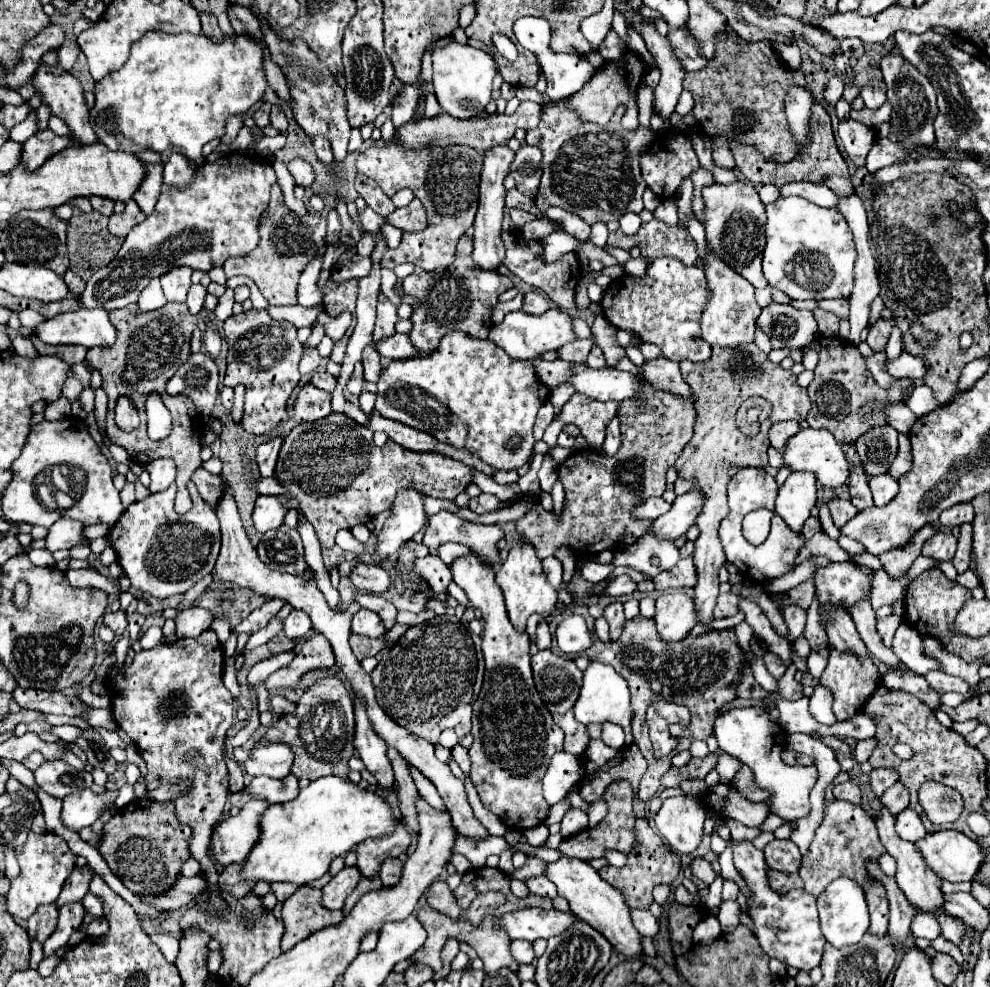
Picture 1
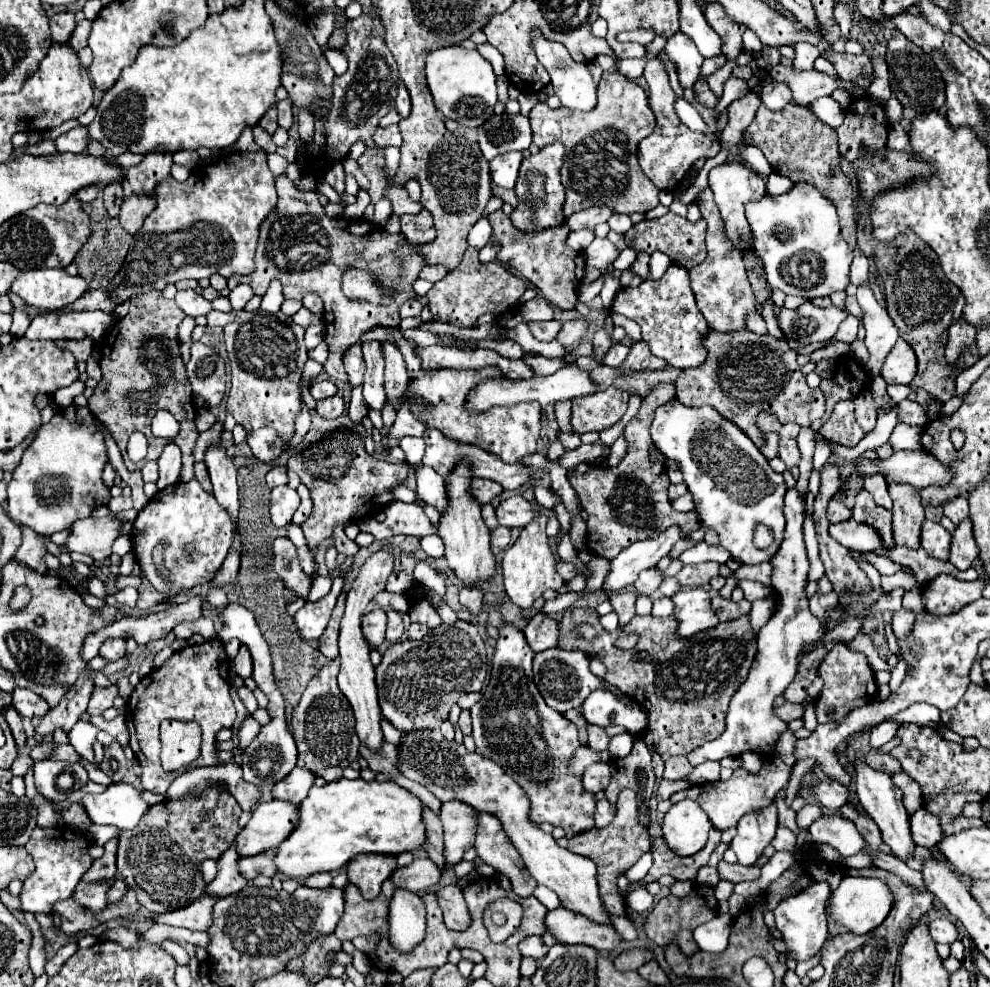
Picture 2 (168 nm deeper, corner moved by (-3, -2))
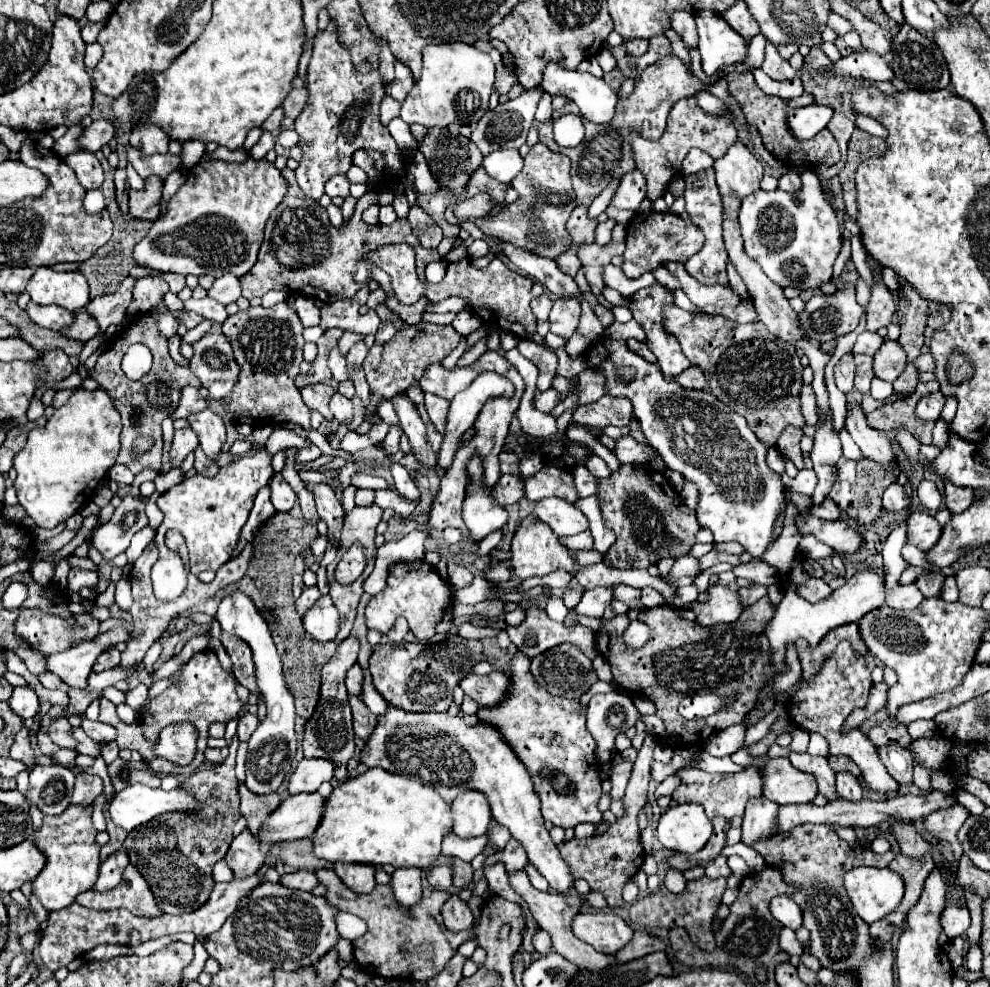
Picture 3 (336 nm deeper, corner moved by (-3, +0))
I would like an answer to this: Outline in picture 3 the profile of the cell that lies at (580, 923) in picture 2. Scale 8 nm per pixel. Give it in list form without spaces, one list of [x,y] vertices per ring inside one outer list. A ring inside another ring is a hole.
[[[579,912],[573,918],[571,930],[597,952],[611,956],[633,938],[633,930],[611,912]]]

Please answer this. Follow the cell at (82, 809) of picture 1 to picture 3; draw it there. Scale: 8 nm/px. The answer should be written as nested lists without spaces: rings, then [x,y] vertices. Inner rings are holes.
[[[131,784],[109,800],[109,816],[111,820],[131,832],[139,824],[153,820],[163,812],[195,812],[199,810],[199,802],[191,792],[183,788],[175,788],[171,792],[163,792],[161,788],[149,788],[145,784]]]

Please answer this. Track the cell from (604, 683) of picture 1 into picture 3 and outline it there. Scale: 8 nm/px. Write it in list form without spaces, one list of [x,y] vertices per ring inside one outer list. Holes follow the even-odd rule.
[[[619,692],[595,694],[587,706],[587,730],[595,732],[597,758],[601,764],[609,762],[615,752],[615,736],[625,732],[639,718],[637,708],[629,696]]]

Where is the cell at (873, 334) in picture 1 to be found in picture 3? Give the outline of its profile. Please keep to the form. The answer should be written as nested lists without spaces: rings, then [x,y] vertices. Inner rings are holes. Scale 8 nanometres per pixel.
[[[885,340],[873,358],[875,358],[873,362],[875,376],[885,382],[895,382],[903,372],[903,368],[907,366],[907,354],[903,352],[901,344],[891,340]]]

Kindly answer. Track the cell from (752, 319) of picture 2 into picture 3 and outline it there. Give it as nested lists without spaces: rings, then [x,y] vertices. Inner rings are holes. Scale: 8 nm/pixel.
[[[729,262],[729,268],[727,268],[727,272],[729,272],[729,282],[731,282],[731,288],[747,302],[747,288],[745,288],[745,284],[743,284],[743,280],[737,276],[737,270],[735,270],[735,266]]]

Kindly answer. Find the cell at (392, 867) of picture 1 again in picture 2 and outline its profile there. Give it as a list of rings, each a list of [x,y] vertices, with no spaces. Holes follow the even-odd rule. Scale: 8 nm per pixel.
[[[429,858],[425,860],[413,860],[413,864],[405,868],[397,868],[391,874],[391,880],[397,888],[407,888],[411,892],[421,892],[429,886],[435,886],[441,880],[441,870],[437,874],[437,864]]]

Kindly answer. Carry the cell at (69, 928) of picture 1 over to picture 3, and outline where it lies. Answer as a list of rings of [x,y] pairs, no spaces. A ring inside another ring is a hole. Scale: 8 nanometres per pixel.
[[[121,848],[117,850],[115,854],[111,854],[99,868],[99,878],[95,882],[95,886],[91,890],[95,892],[107,892],[111,888],[115,888],[123,876],[123,870],[125,866],[129,864],[129,858],[127,858],[127,852]]]

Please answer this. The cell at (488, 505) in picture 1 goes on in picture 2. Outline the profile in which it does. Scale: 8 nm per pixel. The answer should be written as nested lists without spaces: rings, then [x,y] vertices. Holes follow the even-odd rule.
[[[521,494],[503,500],[499,504],[499,508],[497,508],[497,520],[499,520],[499,524],[501,526],[509,526],[509,528],[513,528],[513,526],[523,528],[523,526],[527,526],[539,514],[545,516],[545,518],[557,516],[555,510],[543,508],[537,502],[529,502]]]

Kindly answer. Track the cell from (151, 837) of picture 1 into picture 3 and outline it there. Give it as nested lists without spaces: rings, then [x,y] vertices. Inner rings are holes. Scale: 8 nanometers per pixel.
[[[237,746],[229,748],[225,762],[193,772],[185,778],[183,788],[191,788],[191,794],[199,800],[199,804],[203,804],[203,812],[199,812],[199,816],[165,812],[163,816],[131,830],[123,844],[123,848],[127,848],[129,864],[139,868],[139,874],[151,884],[151,892],[159,908],[167,914],[197,910],[209,898],[215,884],[211,878],[211,868],[215,862],[225,858],[233,840],[233,826],[241,818],[237,776],[233,770],[235,752]]]

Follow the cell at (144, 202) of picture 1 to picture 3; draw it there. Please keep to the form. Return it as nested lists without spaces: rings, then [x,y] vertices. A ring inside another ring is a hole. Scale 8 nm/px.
[[[145,124],[135,128],[129,134],[129,144],[133,148],[139,148],[143,154],[167,154],[169,138],[165,132],[153,124]]]

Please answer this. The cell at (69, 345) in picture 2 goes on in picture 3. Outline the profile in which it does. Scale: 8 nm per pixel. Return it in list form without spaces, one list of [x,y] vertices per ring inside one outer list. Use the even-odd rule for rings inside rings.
[[[77,312],[75,324],[61,330],[63,336],[69,336],[71,340],[77,340],[77,342],[87,342],[87,340],[91,340],[97,332],[99,332],[99,326],[97,326],[97,322],[95,322],[87,312]]]

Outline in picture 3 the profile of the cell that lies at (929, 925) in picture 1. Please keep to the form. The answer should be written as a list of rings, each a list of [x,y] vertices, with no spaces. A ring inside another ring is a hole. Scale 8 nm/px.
[[[947,906],[941,914],[941,926],[949,940],[961,936],[971,924],[969,910],[965,906]]]

